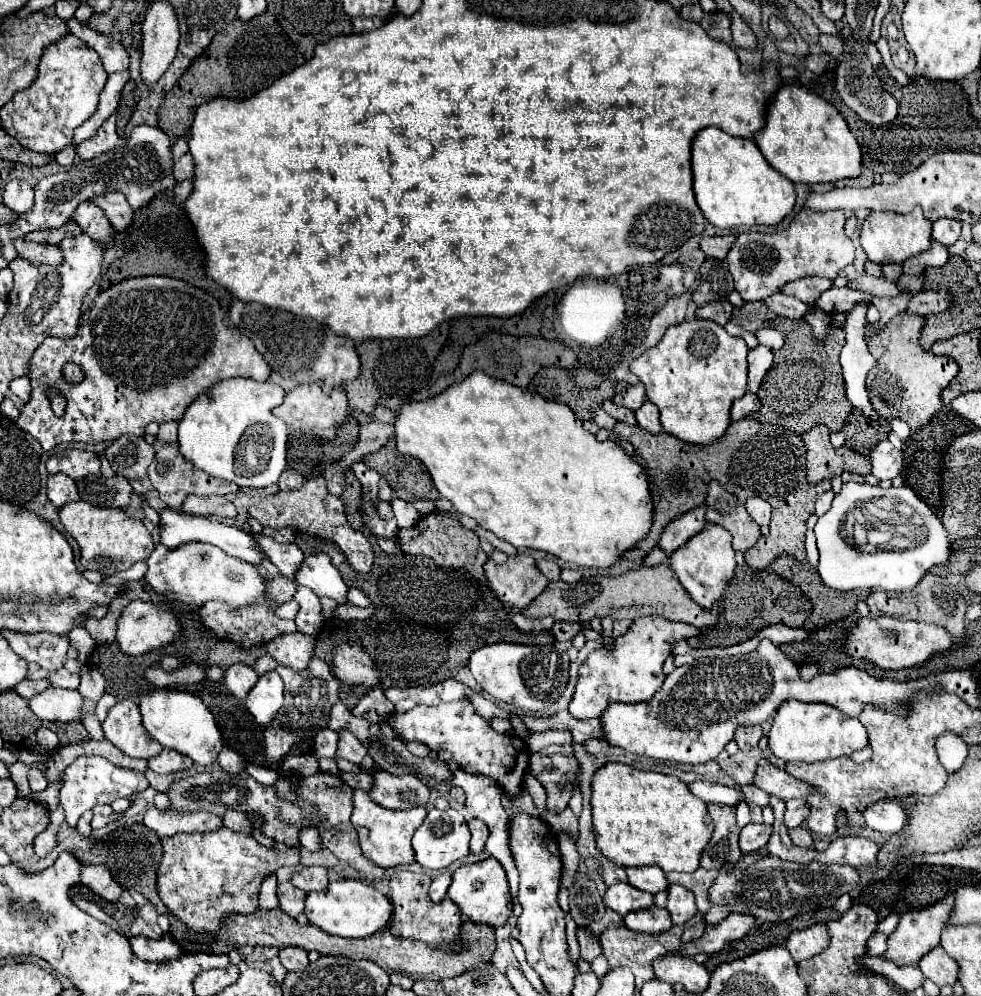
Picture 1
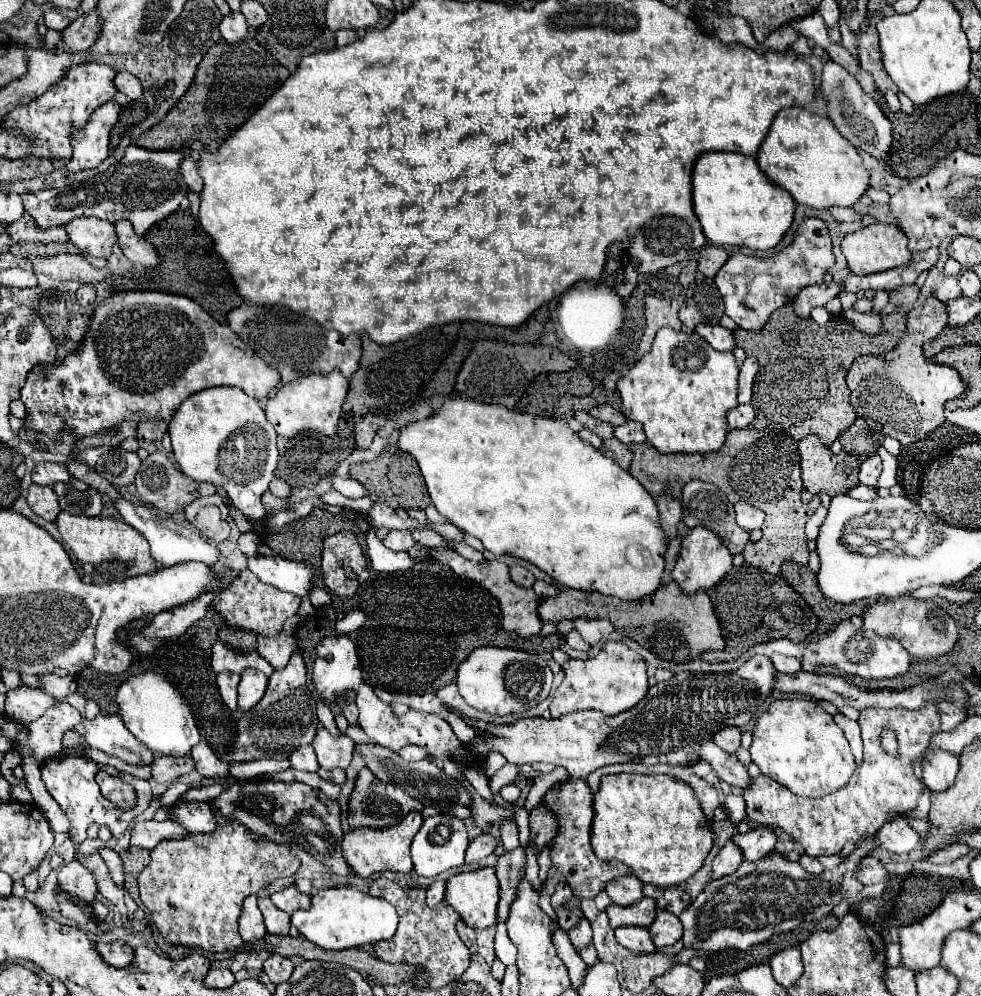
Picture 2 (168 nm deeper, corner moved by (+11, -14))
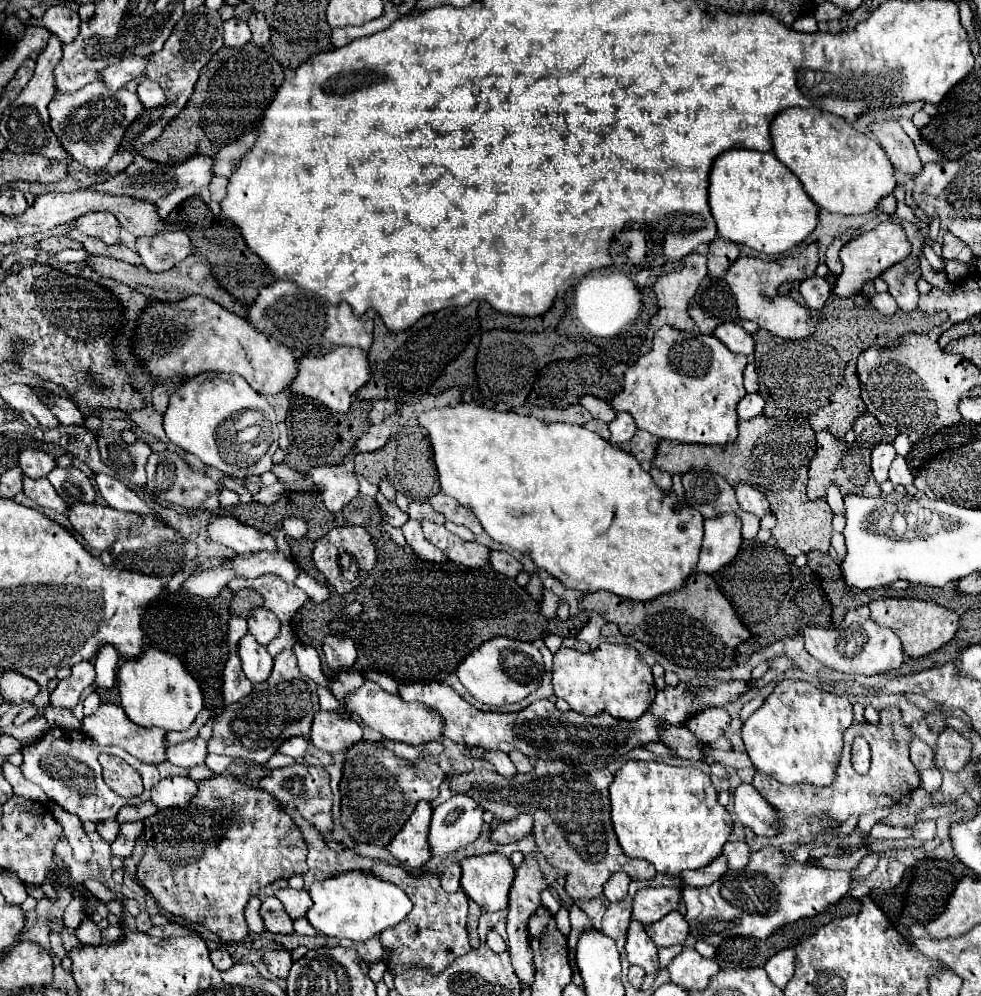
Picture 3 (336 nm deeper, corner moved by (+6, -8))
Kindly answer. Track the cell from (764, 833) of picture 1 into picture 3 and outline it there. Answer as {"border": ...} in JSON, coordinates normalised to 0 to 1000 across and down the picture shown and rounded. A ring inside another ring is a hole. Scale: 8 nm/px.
{"border":[[[733,859],[719,871],[696,876],[694,886],[700,890],[723,890],[729,884],[733,884],[739,878],[739,873],[741,873],[741,865],[737,865],[737,859]]]}

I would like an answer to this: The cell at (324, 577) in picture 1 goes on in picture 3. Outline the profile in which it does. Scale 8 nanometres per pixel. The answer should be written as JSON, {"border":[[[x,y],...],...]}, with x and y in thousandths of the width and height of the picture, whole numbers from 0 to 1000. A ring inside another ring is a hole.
{"border":[[[217,518],[211,524],[211,538],[225,548],[231,548],[240,554],[264,554],[264,552],[282,552],[278,540],[258,528],[244,524],[238,518]]]}

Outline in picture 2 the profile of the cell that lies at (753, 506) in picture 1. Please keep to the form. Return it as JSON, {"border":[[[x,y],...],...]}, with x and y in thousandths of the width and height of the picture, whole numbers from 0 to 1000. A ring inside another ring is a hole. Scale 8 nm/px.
{"border":[[[752,504],[748,508],[748,512],[750,512],[750,524],[752,524],[754,530],[767,534],[767,532],[777,528],[777,522],[779,522],[777,512],[773,512],[773,510],[769,510],[769,508],[760,506],[760,504]]]}

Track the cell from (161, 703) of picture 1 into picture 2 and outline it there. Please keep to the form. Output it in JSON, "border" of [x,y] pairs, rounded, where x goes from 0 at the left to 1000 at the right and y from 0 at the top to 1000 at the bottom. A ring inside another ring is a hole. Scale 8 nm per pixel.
{"border":[[[147,675],[143,679],[135,679],[120,691],[118,705],[122,709],[122,719],[128,731],[155,755],[165,759],[190,761],[196,751],[204,745],[204,735],[194,717],[192,707],[177,693],[177,689],[167,683],[167,679],[159,675]]]}

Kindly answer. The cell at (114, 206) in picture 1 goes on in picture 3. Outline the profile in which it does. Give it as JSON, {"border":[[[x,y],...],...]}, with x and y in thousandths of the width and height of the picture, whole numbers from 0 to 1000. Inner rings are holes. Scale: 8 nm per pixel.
{"border":[[[170,233],[158,239],[140,239],[140,253],[154,273],[168,273],[197,255],[197,245],[189,233]]]}

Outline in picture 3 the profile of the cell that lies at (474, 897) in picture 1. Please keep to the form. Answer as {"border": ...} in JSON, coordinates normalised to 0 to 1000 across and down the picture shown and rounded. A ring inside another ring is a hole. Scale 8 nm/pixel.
{"border":[[[503,855],[470,863],[470,890],[494,916],[517,912],[519,892],[525,882],[525,871],[519,861]]]}

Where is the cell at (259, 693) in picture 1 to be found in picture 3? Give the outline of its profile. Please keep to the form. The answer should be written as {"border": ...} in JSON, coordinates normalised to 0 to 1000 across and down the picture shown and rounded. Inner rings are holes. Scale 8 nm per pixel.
{"border":[[[250,637],[244,647],[242,647],[242,657],[248,665],[248,675],[250,679],[258,685],[258,687],[264,687],[264,685],[270,685],[272,679],[276,677],[278,673],[278,661],[276,657],[272,655],[270,649],[266,649],[258,637]]]}

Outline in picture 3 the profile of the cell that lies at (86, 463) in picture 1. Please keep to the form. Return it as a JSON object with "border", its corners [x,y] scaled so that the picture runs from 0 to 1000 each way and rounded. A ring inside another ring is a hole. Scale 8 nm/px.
{"border":[[[23,452],[19,456],[19,468],[25,478],[30,480],[44,480],[48,478],[58,466],[56,462],[42,452]]]}

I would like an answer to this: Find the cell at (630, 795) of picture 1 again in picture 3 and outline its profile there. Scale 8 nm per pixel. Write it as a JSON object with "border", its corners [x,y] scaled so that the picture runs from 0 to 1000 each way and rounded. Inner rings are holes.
{"border":[[[641,763],[629,777],[621,791],[623,795],[623,819],[627,837],[635,855],[643,861],[655,861],[668,869],[670,876],[692,880],[696,873],[710,873],[727,865],[733,857],[737,847],[743,843],[747,835],[747,825],[739,809],[731,803],[731,793],[723,777],[715,775],[713,771],[704,769],[682,769],[676,765],[653,765]]]}

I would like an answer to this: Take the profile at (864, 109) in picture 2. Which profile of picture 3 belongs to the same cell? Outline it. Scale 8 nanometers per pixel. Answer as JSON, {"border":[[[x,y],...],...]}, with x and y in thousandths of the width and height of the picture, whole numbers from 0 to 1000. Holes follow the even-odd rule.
{"border":[[[902,122],[902,124],[890,124],[888,127],[894,143],[902,149],[906,161],[910,163],[912,171],[923,173],[927,179],[933,179],[941,165],[933,153],[933,147],[929,139],[920,133],[916,122]]]}

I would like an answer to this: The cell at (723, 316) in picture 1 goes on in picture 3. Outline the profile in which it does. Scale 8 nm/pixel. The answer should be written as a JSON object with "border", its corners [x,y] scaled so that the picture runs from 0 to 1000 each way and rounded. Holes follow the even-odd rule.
{"border":[[[753,325],[731,327],[727,337],[731,337],[745,353],[751,353],[751,355],[764,357],[770,351],[770,343],[768,343],[766,335],[761,335]]]}

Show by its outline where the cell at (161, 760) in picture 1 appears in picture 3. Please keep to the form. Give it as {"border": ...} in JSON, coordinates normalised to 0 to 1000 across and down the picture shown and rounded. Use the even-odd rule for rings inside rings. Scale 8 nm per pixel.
{"border":[[[203,739],[170,751],[170,763],[185,771],[195,771],[195,769],[207,767],[209,761],[211,761],[211,745]]]}

